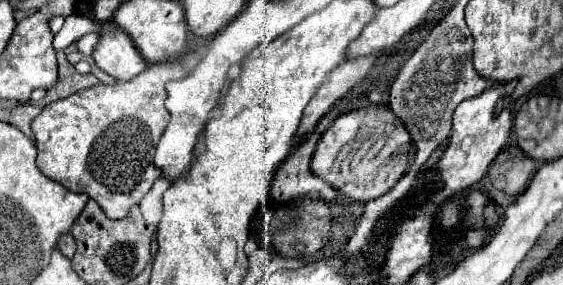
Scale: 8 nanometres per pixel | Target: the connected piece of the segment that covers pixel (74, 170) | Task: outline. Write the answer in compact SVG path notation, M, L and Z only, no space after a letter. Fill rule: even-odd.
M164 63L164 65L148 65L144 73L136 75L132 81L104 85L98 83L90 89L74 93L64 101L48 103L42 113L32 121L32 131L36 137L38 149L38 167L40 171L64 185L74 193L86 193L94 199L100 209L110 219L122 219L130 213L134 205L142 201L142 197L150 191L154 181L160 177L160 169L154 167L154 149L168 125L168 111L164 107L166 101L166 83L178 81L186 75L180 63Z

